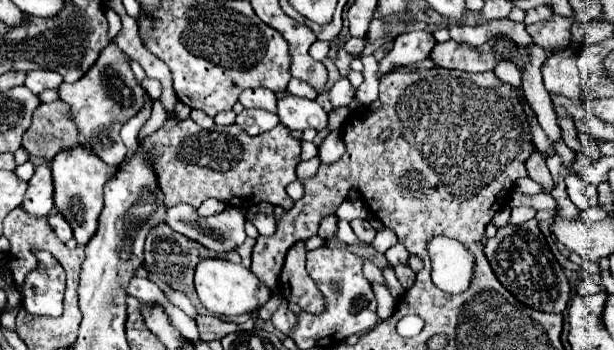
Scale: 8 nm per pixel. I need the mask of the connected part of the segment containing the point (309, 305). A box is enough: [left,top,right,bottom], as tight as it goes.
[279,243,325,309]

